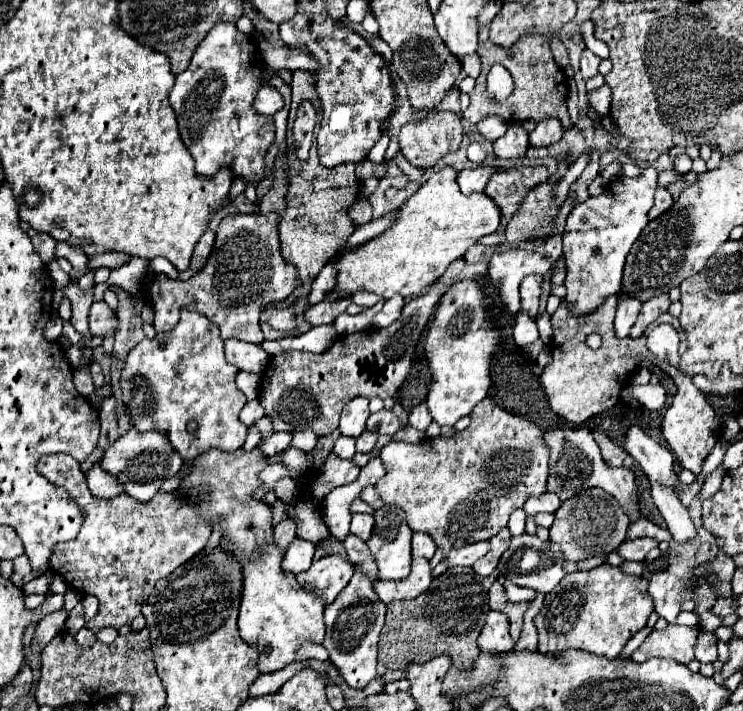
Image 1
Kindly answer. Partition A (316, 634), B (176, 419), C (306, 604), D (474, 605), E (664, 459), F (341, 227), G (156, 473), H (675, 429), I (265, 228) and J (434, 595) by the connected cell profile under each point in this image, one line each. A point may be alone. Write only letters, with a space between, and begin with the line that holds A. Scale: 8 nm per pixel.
A C
B
D J
E
F
G
H
I

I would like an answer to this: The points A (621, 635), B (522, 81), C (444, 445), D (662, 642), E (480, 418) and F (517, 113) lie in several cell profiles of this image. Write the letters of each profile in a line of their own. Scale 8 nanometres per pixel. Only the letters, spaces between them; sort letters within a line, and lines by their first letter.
A
B F
C E
D

